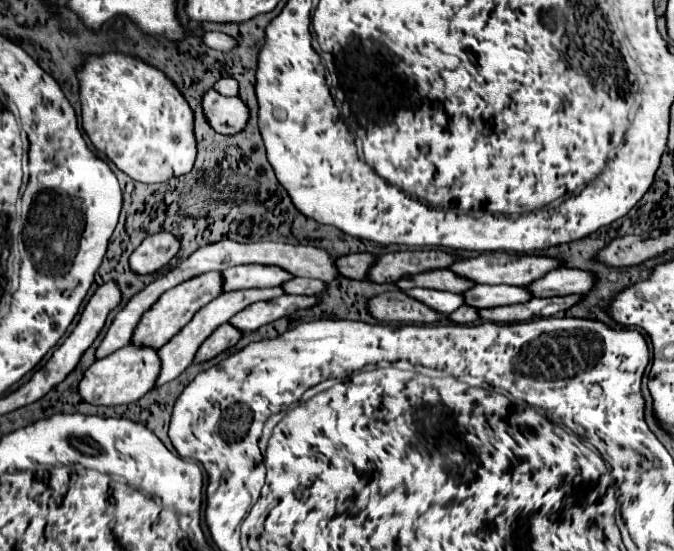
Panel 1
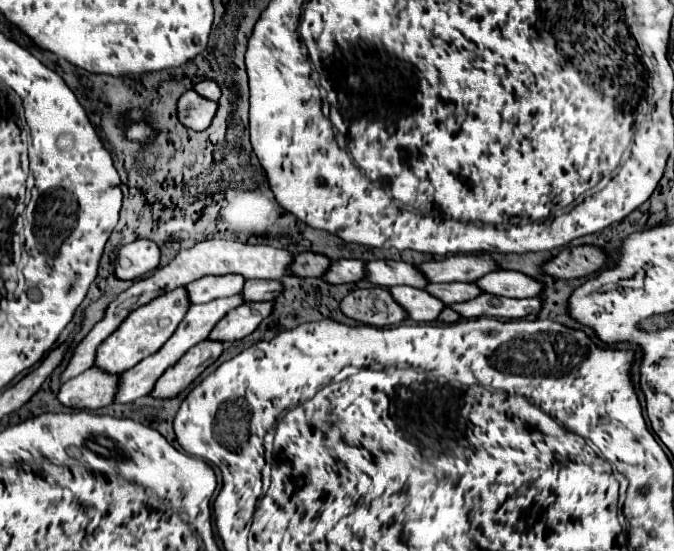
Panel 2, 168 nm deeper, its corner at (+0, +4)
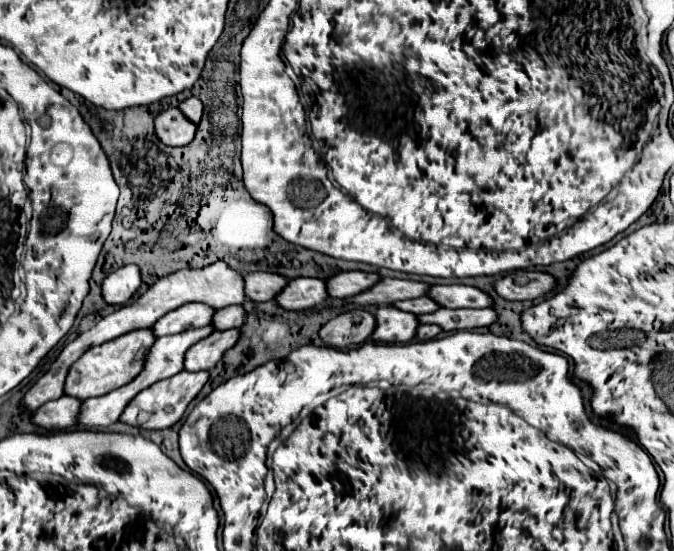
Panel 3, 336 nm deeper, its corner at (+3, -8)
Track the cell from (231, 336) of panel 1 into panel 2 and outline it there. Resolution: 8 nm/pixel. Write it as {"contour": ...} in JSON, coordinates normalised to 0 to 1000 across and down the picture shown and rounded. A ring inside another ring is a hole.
{"contour":[[[301,617],[298,624],[286,628],[263,661],[257,661],[257,668],[251,668],[251,675],[245,675],[245,682],[239,682],[239,690],[233,690],[224,719],[236,726],[260,722],[286,690],[292,690],[295,679],[301,679],[307,664],[313,664],[325,650],[328,639],[331,624],[316,617]]]}

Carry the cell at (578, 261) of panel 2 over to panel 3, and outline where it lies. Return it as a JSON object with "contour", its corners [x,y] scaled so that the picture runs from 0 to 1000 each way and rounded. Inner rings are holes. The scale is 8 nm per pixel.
{"contour":[[[766,490],[742,505],[733,519],[751,544],[795,544],[825,523],[825,505],[807,490]]]}

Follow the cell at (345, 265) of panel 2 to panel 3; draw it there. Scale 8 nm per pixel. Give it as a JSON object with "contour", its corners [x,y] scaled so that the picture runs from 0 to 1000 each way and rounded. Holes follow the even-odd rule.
{"contour":[[[439,505],[409,537],[424,563],[454,563],[487,544],[487,515],[478,505]]]}

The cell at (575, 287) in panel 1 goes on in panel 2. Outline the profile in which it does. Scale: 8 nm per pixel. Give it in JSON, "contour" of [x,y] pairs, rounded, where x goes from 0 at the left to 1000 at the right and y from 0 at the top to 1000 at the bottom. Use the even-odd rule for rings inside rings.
{"contour":[[[752,490],[726,494],[711,508],[705,508],[705,515],[714,523],[714,530],[749,541],[788,541],[800,537],[800,530],[806,526],[806,519],[797,508],[773,494],[752,494]]]}

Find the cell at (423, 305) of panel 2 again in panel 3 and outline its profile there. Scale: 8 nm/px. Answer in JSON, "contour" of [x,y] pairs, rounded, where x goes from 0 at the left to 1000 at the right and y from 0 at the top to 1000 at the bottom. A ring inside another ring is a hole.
{"contour":[[[561,555],[558,563],[561,595],[555,599],[552,617],[576,621],[576,624],[596,624],[617,613],[617,599],[623,581],[611,566],[599,566],[588,555]]]}

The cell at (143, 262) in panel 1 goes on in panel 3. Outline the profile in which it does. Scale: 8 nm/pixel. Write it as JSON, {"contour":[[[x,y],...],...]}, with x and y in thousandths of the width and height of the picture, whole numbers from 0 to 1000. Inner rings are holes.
{"contour":[[[187,479],[163,494],[151,512],[151,537],[160,552],[187,552],[211,515],[211,494],[202,479]]]}

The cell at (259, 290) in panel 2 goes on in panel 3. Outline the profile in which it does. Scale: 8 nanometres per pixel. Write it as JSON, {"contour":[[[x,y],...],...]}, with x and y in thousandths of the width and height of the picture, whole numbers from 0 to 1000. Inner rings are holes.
{"contour":[[[356,552],[335,555],[318,570],[315,588],[320,588],[320,599],[335,599],[335,595],[356,595],[365,584],[365,563]]]}

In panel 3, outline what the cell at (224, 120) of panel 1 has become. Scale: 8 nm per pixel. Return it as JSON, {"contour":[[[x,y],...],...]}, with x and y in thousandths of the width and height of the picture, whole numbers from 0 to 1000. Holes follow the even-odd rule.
{"contour":[[[249,196],[231,211],[231,243],[252,265],[276,265],[288,254],[294,225],[279,218],[264,196]]]}

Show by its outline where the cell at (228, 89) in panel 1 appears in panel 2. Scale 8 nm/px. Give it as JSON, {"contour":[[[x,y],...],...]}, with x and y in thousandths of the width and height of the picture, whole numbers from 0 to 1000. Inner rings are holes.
{"contour":[[[298,145],[298,149],[292,149],[289,156],[286,156],[286,163],[289,167],[295,167],[301,178],[307,178],[307,181],[325,181],[325,174],[328,174],[328,160],[322,156],[322,149],[316,149],[316,145]]]}

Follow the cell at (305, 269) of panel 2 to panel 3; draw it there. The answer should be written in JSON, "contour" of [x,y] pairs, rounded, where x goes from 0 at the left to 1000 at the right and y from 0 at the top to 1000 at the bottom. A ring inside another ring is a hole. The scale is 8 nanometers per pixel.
{"contour":[[[374,494],[365,497],[365,537],[380,548],[407,544],[418,523],[427,519],[427,505],[404,494]]]}

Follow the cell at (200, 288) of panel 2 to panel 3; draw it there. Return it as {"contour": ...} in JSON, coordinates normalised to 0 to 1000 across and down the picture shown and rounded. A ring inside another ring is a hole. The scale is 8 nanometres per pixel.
{"contour":[[[282,548],[273,552],[267,559],[261,559],[258,566],[249,566],[246,574],[240,574],[240,581],[234,581],[234,588],[228,588],[228,606],[246,610],[246,606],[264,606],[282,595],[297,595],[315,584],[318,574],[318,559],[300,548]]]}

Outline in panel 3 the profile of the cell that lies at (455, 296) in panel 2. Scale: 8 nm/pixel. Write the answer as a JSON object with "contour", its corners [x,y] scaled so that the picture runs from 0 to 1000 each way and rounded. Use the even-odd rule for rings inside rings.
{"contour":[[[629,537],[629,541],[614,541],[614,544],[596,544],[596,548],[588,552],[588,559],[596,559],[602,566],[614,566],[614,570],[623,574],[623,570],[647,566],[653,555],[641,541],[635,544],[635,537]]]}

